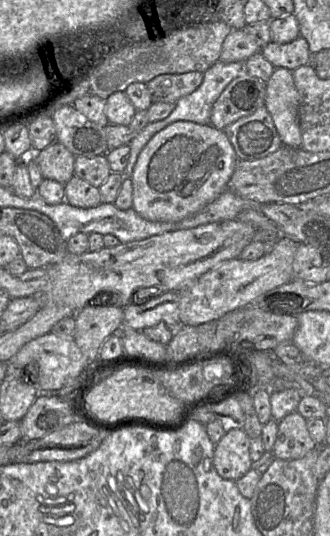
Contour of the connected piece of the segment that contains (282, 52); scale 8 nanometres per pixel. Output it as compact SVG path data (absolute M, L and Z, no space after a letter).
M300 35L292 42L285 44L271 41L261 48L260 53L275 68L286 68L290 71L310 64L311 60L308 42Z

